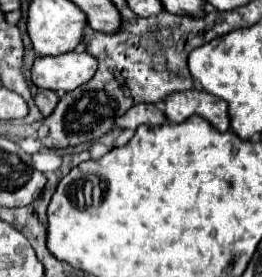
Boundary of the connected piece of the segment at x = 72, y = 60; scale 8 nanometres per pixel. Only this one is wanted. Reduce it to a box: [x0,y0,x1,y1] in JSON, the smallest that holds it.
[31,51,97,91]

